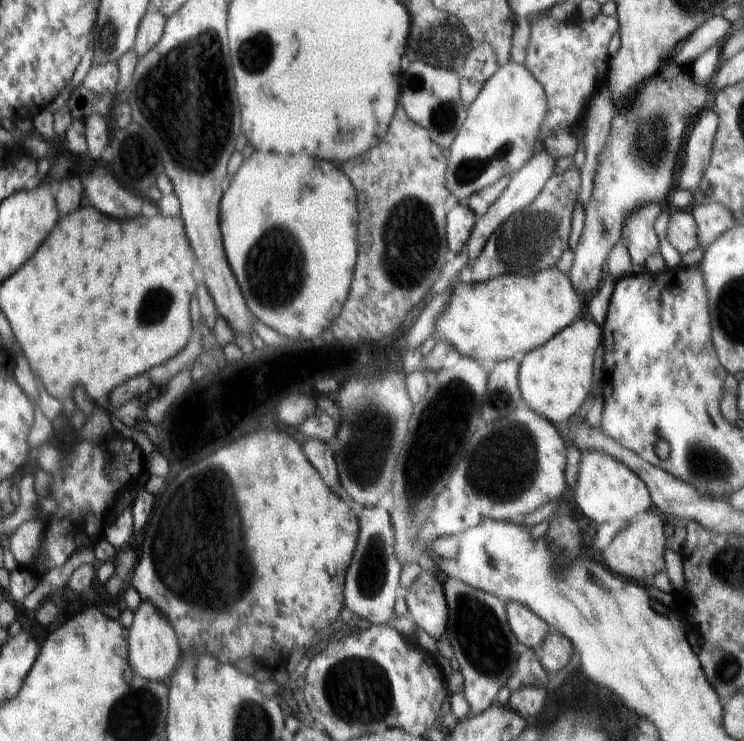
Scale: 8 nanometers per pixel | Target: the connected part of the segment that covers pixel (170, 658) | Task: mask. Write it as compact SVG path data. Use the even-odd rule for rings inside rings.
M141 601L134 611L134 621L129 628L128 660L134 670L143 679L162 682L166 676L171 676L176 669L176 662L182 656L181 646L173 626L148 601Z

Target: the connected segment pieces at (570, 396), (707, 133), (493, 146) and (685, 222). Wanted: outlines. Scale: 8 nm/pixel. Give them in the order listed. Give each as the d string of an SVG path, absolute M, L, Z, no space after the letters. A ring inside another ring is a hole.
M578 318L544 346L532 349L519 362L518 384L524 404L555 426L566 426L584 406L591 392L594 352L601 342L601 327L593 320Z
M713 109L708 110L689 127L686 135L686 160L684 160L684 168L682 168L682 176L680 176L680 188L691 192L692 196L697 192L698 185L702 180L704 171L709 167L715 132L718 126L718 117Z
M508 61L488 79L480 89L478 96L469 105L468 118L458 131L447 159L446 186L452 194L451 202L466 204L467 198L484 187L494 184L501 178L509 178L532 158L532 148L541 139L539 129L547 113L547 96L541 82L524 66Z
M671 207L668 239L681 256L700 246L697 235L697 222L690 209L681 210Z

